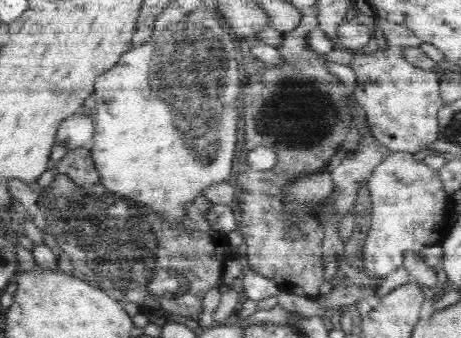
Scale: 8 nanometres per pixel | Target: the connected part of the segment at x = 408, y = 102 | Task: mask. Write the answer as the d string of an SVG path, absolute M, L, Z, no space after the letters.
M379 20L377 25L385 33L389 51L353 55L352 68L357 73L353 96L366 111L367 123L379 144L389 148L391 154L421 154L439 138L438 111L445 104L440 96L439 73L419 69L402 55L403 50L422 43L414 31L387 20Z

